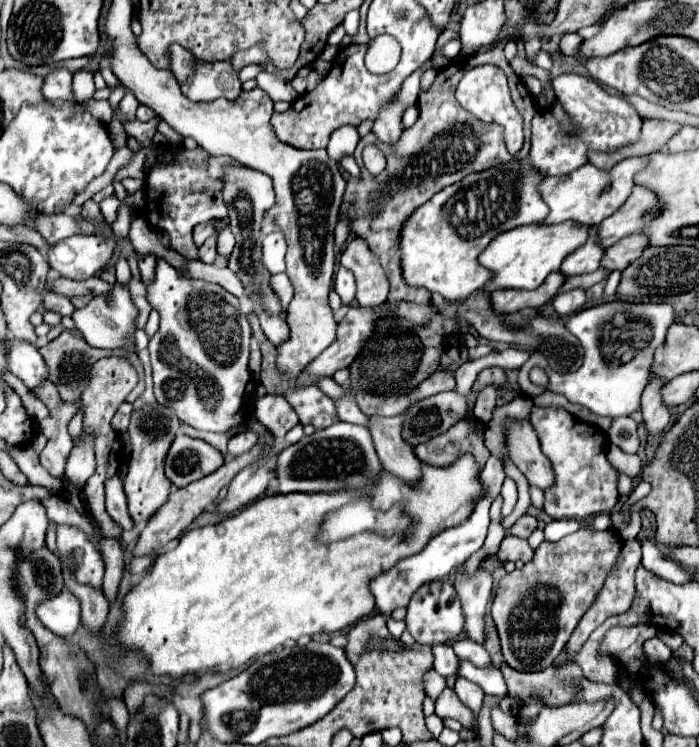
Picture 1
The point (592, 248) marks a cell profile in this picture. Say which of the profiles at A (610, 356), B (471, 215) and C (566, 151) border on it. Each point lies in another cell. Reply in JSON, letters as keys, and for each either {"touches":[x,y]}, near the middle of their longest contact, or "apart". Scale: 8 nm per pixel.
{"A":"apart","B":"apart","C":"apart"}

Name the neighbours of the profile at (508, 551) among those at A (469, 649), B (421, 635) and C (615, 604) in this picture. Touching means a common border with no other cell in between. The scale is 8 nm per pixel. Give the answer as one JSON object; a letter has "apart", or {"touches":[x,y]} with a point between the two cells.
{"A":"apart","B":"apart","C":"apart"}

